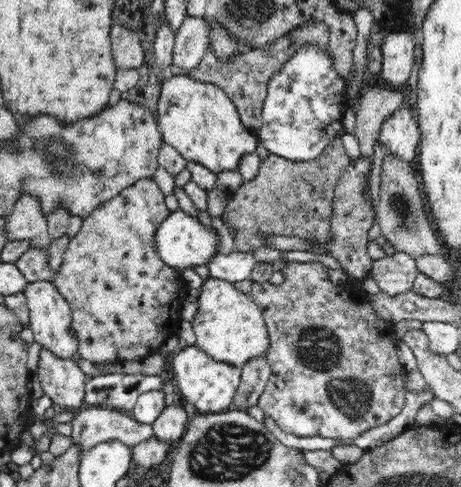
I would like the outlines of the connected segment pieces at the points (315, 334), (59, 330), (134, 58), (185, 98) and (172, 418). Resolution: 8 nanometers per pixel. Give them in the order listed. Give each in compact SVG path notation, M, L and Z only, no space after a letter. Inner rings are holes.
M286 262L280 272L284 281L280 285L272 285L268 282L264 284L253 283L251 299L257 303L262 311L262 316L268 329L268 344L266 357L272 369L269 383L265 386L264 392L258 398L258 406L264 411L265 416L272 417L277 425L288 434L300 435L302 437L321 436L322 438L337 438L338 440L352 440L365 430L386 424L392 420L396 414L400 414L406 402L406 376L408 372L398 359L398 341L392 332L392 328L383 319L375 314L375 310L367 296L352 284L334 284L328 274L330 269L320 262Z
M40 281L27 283L23 290L29 308L29 324L35 341L58 358L71 359L79 347L79 338L71 327L72 309L68 301L51 282Z
M113 25L111 27L111 44L113 61L118 69L138 69L142 66L144 52L136 32L128 27Z
M174 75L162 82L157 103L157 122L163 136L163 142L174 147L188 161L198 162L212 172L226 175L230 170L236 171L238 160L242 154L256 150L257 132L242 125L234 103L217 84L200 82L188 75Z
M182 406L166 407L152 424L154 437L164 443L176 444L182 438L186 424L188 424L188 414Z

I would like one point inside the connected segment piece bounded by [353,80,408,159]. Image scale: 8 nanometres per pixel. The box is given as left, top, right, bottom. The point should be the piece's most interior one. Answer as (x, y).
(380, 101)

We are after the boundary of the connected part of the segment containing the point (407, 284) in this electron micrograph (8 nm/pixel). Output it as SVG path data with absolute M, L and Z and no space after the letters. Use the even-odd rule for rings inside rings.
M394 254L374 261L370 274L382 291L394 296L413 290L419 270L408 254Z

